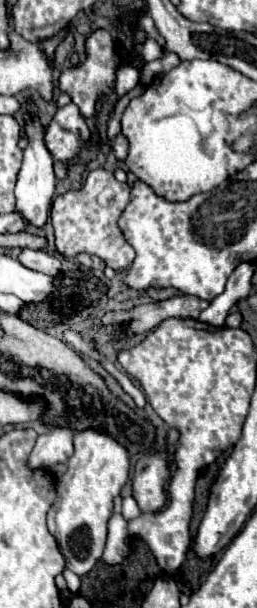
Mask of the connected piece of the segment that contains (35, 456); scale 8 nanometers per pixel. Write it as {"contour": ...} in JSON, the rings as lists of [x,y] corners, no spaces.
{"contour":[[[52,428],[48,434],[38,436],[34,450],[28,456],[30,468],[48,470],[52,464],[68,462],[72,456],[72,430],[68,428]]]}

